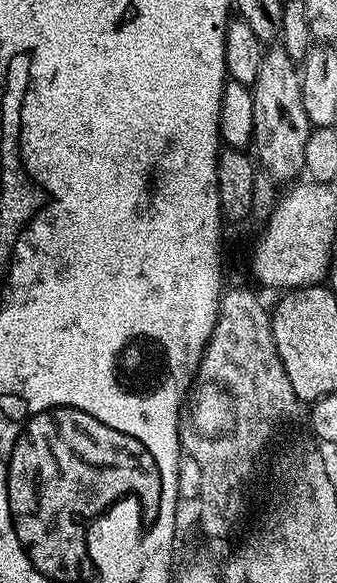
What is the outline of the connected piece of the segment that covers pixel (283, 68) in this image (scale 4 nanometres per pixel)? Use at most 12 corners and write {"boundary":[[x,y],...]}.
{"boundary":[[263,51],[253,155],[272,179],[306,171],[299,65]]}

